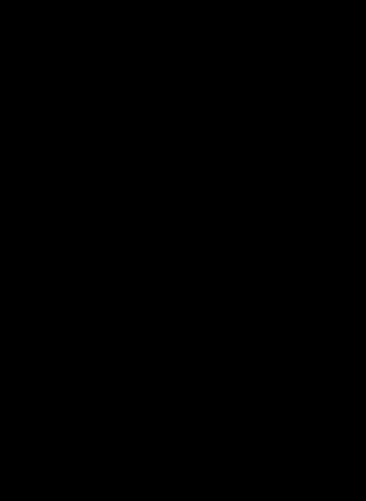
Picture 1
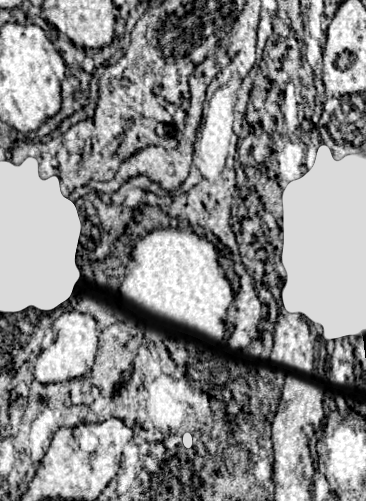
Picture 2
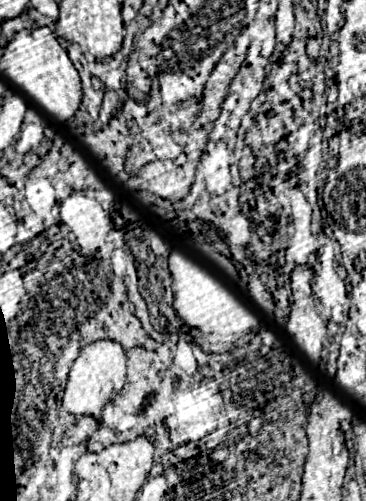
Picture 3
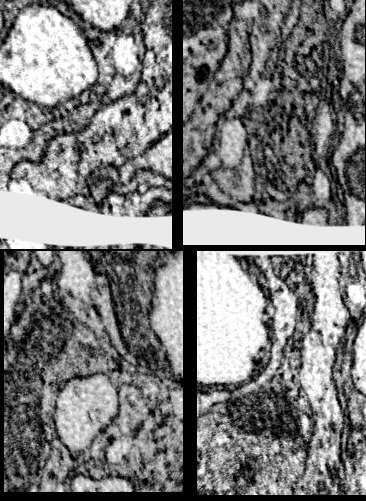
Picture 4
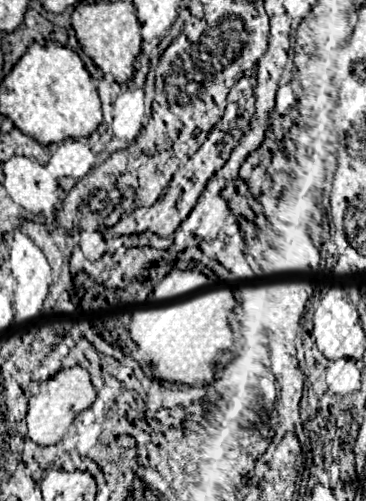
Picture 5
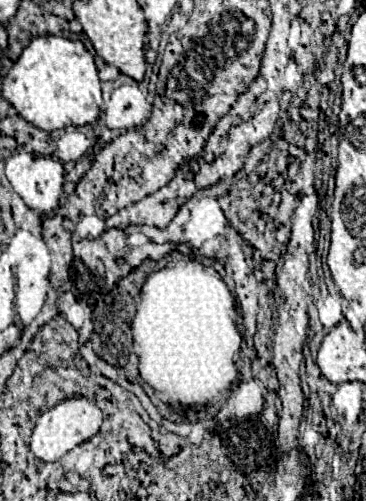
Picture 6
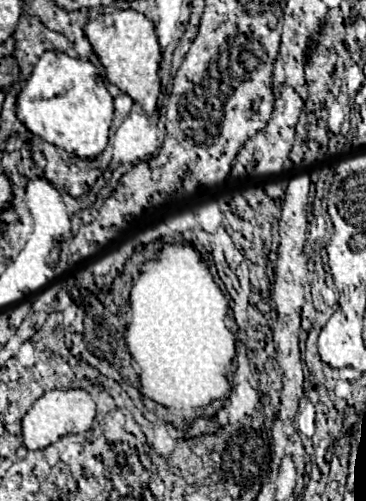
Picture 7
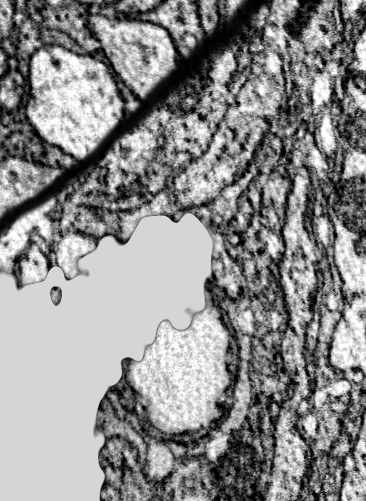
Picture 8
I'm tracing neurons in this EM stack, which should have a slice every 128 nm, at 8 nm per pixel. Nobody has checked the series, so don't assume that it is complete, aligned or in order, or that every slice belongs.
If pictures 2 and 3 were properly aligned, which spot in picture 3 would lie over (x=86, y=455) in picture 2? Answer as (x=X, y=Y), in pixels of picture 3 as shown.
(x=117, y=462)

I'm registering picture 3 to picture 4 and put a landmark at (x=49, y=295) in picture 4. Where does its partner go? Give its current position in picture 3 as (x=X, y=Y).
(x=63, y=271)

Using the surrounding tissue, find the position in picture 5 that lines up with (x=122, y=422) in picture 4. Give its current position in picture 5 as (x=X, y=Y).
(x=95, y=400)

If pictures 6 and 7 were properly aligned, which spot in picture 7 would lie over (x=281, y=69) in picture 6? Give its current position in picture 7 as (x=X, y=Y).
(x=289, y=87)

